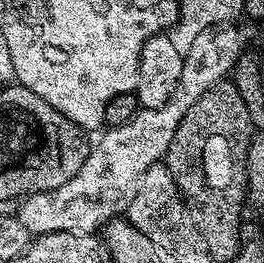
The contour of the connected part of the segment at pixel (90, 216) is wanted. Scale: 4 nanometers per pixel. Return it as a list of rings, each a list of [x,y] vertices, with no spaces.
[[[225,23],[211,25],[206,27],[206,31],[201,31],[194,43],[190,43],[190,51],[183,54],[182,76],[178,78],[178,87],[174,87],[174,95],[170,95],[170,99],[166,99],[166,103],[160,107],[137,108],[137,113],[129,121],[113,129],[105,128],[99,134],[101,137],[89,148],[82,171],[78,171],[70,183],[62,183],[62,187],[54,191],[32,193],[23,198],[18,210],[22,227],[26,227],[30,235],[95,234],[103,230],[109,221],[119,218],[127,210],[130,199],[134,199],[134,191],[138,191],[142,175],[150,166],[167,158],[174,131],[178,131],[178,123],[182,123],[186,111],[190,111],[190,107],[194,107],[194,103],[198,103],[198,99],[202,99],[202,95],[206,95],[214,83],[225,80],[231,74],[228,72],[239,63],[248,45],[248,33],[238,26],[236,23]]]

